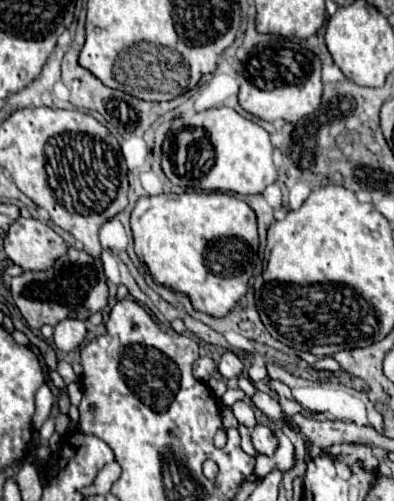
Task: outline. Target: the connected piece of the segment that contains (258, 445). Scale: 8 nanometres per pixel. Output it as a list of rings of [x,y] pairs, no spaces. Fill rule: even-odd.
[[[257,424],[255,428],[251,428],[251,438],[253,438],[253,446],[259,454],[271,456],[277,448],[277,436],[273,434],[273,430],[269,426]]]

